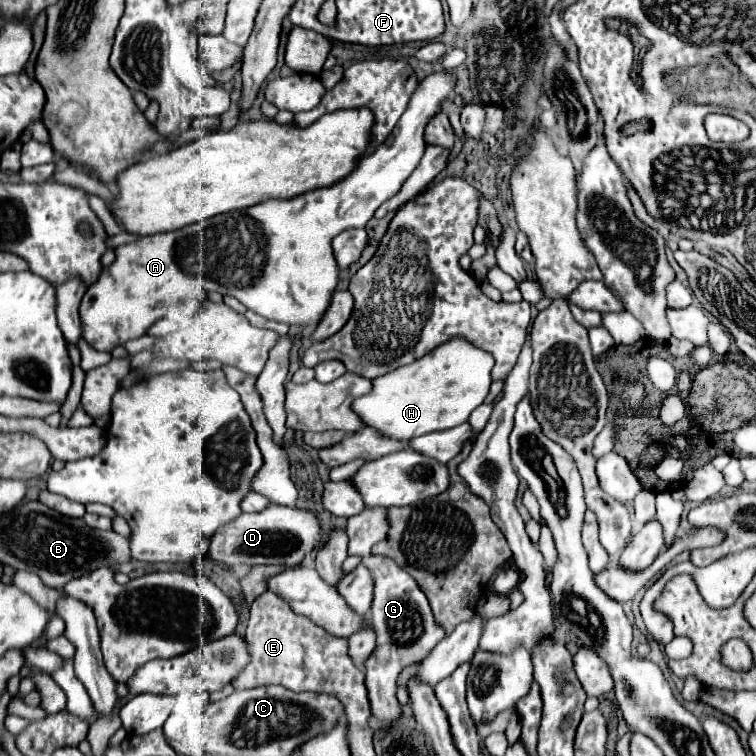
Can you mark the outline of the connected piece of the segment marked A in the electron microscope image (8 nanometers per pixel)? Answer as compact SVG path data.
M435 72L419 82L409 108L405 110L389 138L371 156L363 158L355 166L353 174L345 176L333 186L309 190L289 200L265 200L251 208L213 216L175 232L141 236L135 242L115 248L115 262L101 270L99 278L87 288L85 296L81 298L79 318L83 338L95 350L111 352L117 344L125 344L127 340L143 336L151 324L165 316L163 312L169 308L173 298L187 298L193 288L235 296L249 310L269 320L285 322L289 326L301 324L315 328L315 324L321 320L321 314L325 314L329 306L339 276L337 262L333 262L333 250L329 250L329 238L347 228L363 228L373 218L373 212L401 188L403 180L411 174L411 170L417 168L417 162L425 152L423 130L429 118L441 112L441 102L451 96L453 88L455 78L451 72Z

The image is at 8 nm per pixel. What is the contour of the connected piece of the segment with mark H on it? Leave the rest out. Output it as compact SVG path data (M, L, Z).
M453 338L445 346L437 346L423 358L391 370L373 380L373 390L355 398L351 410L369 428L391 440L411 440L437 430L447 430L467 422L469 414L483 404L491 386L493 356Z

